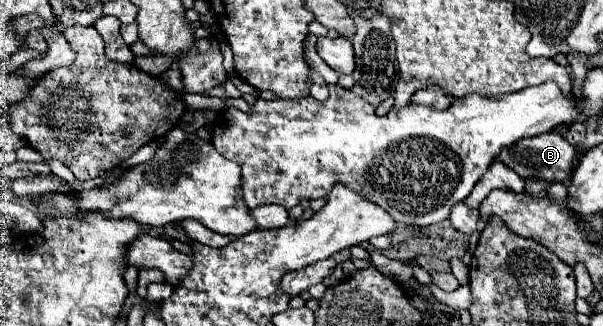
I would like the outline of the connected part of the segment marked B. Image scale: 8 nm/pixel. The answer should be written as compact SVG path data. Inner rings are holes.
M548 131L544 135L536 135L536 137L528 137L522 139L520 143L514 143L512 147L506 147L498 159L502 163L506 163L508 167L512 167L522 179L544 179L544 181L562 181L568 183L572 171L578 165L578 159L584 155L582 149L578 149L576 145L570 145L562 135Z

